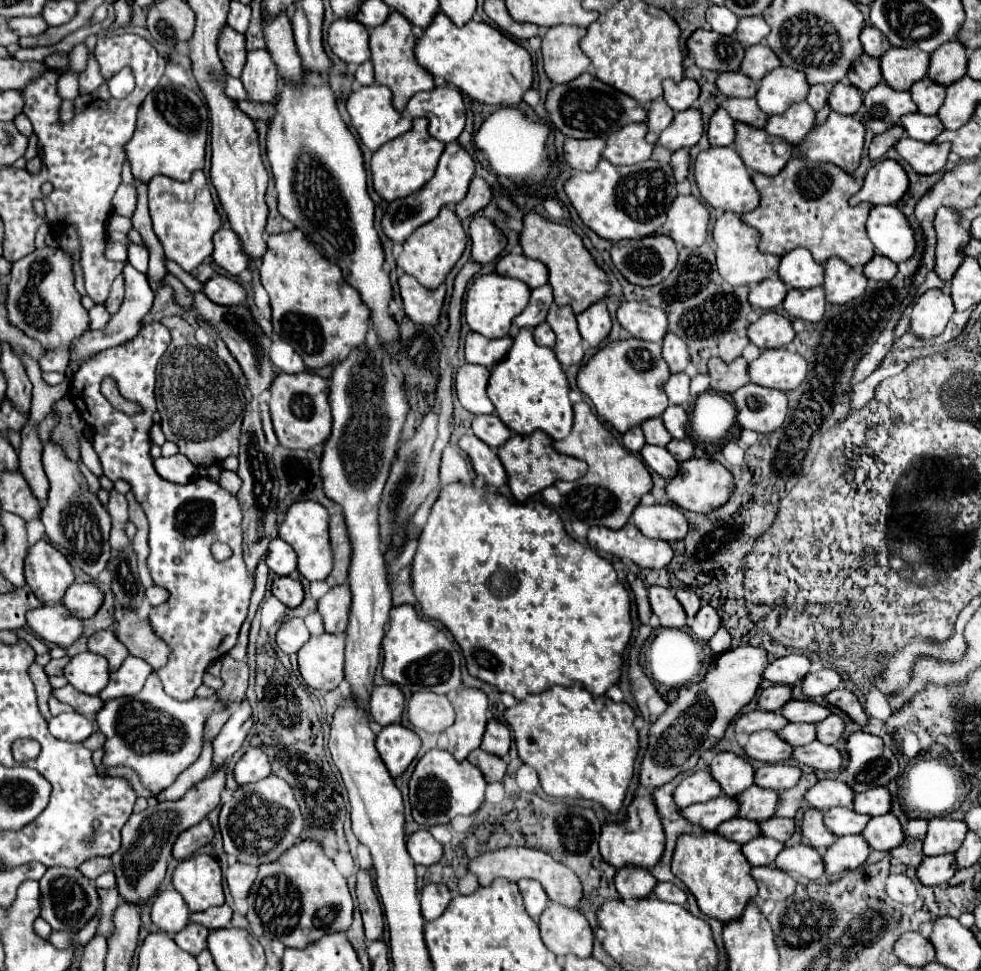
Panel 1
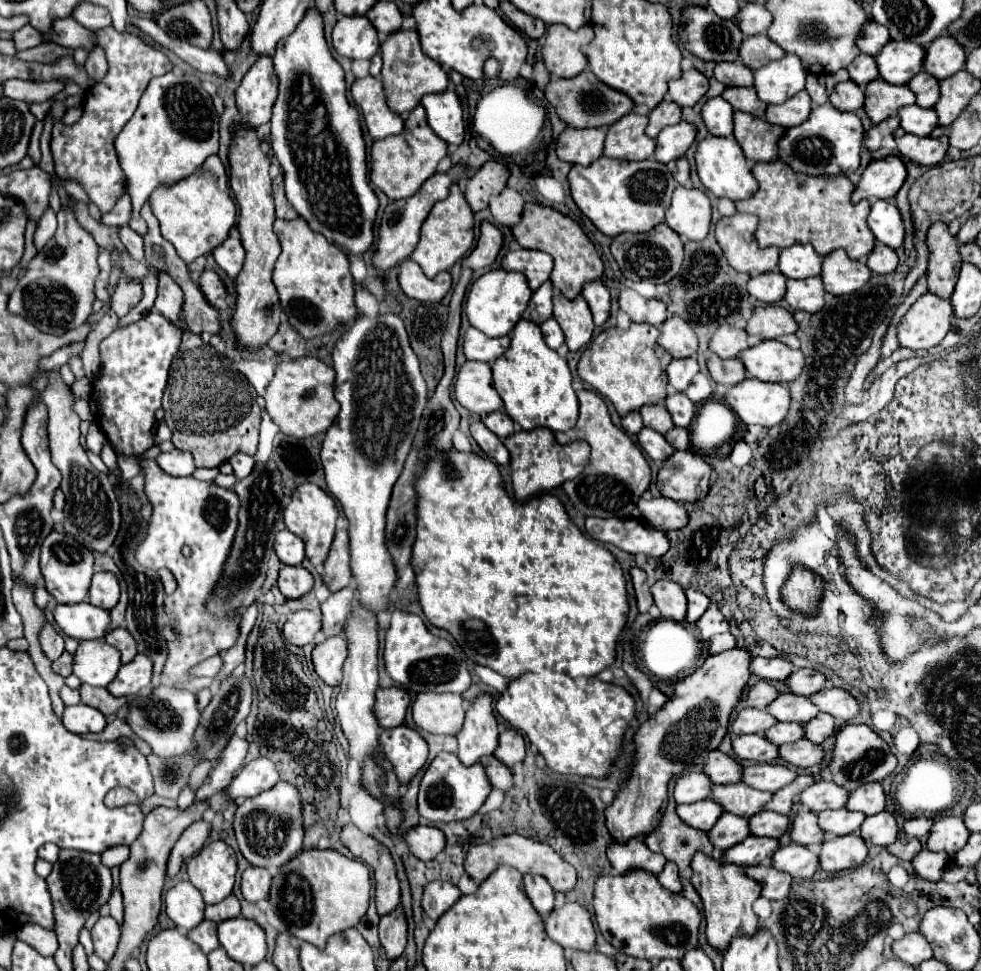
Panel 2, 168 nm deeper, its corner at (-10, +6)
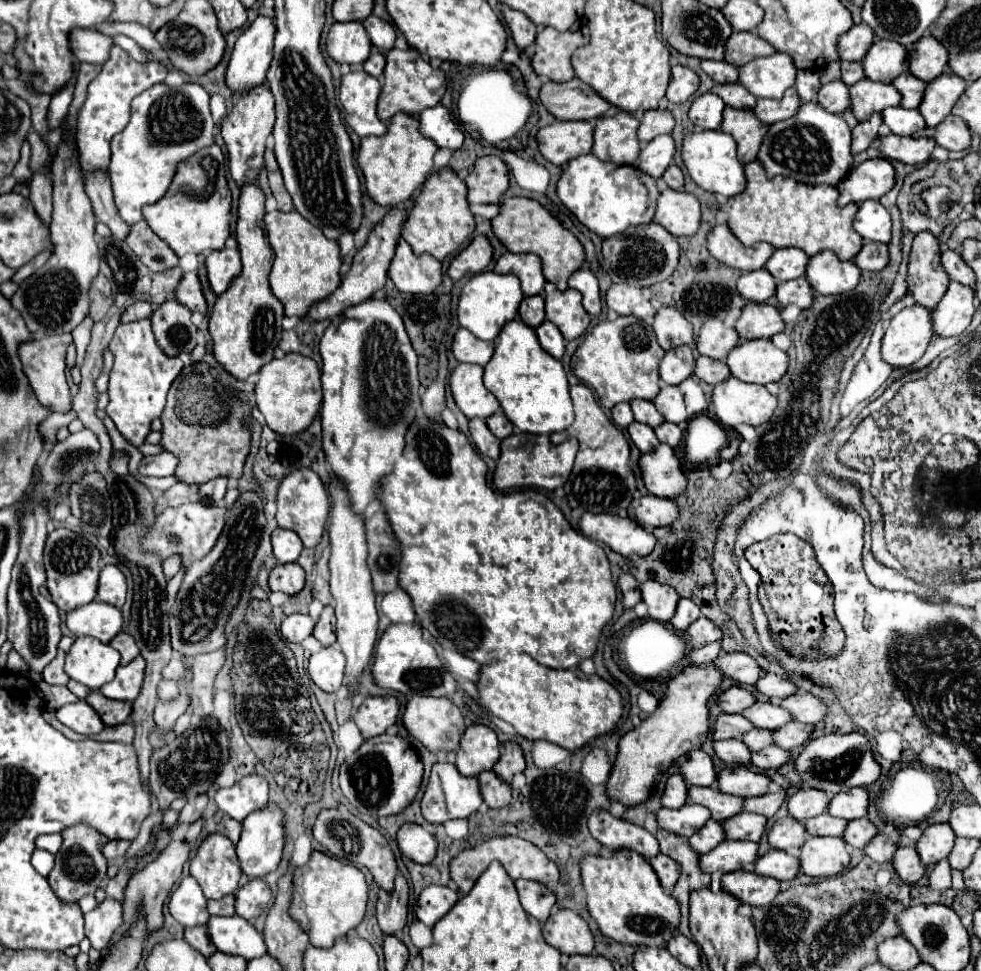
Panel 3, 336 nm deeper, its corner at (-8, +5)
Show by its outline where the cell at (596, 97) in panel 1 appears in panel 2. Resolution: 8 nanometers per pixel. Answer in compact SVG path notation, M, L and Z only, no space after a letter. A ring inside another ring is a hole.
M590 69L582 71L578 77L572 79L550 81L546 87L546 99L552 103L558 117L576 129L586 129L586 127L608 129L608 125L612 125L614 121L618 121L620 117L628 115L634 109L634 103L626 93L608 87Z

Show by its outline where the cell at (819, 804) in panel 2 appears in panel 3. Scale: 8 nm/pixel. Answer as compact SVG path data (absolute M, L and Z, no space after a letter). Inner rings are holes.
M810 788L810 790L794 792L792 798L788 798L786 808L788 808L788 814L792 818L796 818L798 822L806 822L808 818L826 812L828 802L830 802L830 798L826 792Z

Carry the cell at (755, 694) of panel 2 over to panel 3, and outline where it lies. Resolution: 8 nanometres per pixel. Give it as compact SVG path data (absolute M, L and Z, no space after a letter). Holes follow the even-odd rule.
M730 686L726 692L718 696L718 706L726 714L740 714L742 710L750 708L754 704L754 694L744 690L742 686Z

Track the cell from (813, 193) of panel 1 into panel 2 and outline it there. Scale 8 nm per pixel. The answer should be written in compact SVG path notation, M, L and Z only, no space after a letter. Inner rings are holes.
M784 161L756 163L752 169L760 189L746 201L738 201L738 213L754 213L760 223L756 229L756 241L760 247L776 245L780 249L796 243L810 243L818 255L828 255L834 249L844 249L852 259L864 259L874 249L876 237L866 227L868 201L854 205L850 201L856 185L846 175L836 177L812 177L808 173L796 173L788 169Z

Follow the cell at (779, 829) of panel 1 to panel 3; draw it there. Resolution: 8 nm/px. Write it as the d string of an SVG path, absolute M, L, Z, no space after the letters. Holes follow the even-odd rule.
M742 812L742 814L736 814L734 818L726 818L726 822L722 822L722 826L726 830L726 840L758 842L762 838L762 834L766 832L766 822L768 820L760 814Z

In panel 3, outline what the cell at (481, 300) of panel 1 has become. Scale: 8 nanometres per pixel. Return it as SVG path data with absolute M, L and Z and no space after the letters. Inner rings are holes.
M480 272L472 276L460 294L456 316L458 324L470 330L480 340L494 340L502 326L518 316L518 306L524 294L520 290L520 282L514 274L496 274L496 272Z

